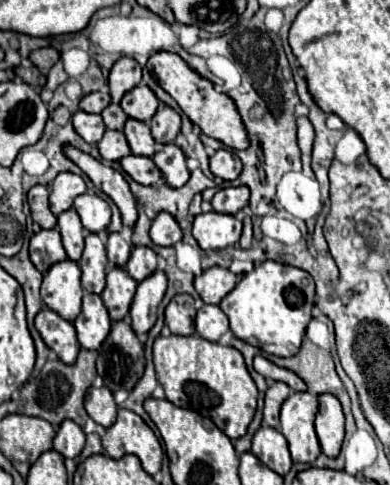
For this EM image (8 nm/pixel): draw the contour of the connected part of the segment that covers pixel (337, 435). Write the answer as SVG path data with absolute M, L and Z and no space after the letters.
M331 393L319 395L319 413L315 419L315 431L323 453L329 457L337 457L345 435L345 415L339 399L335 399L335 395Z

